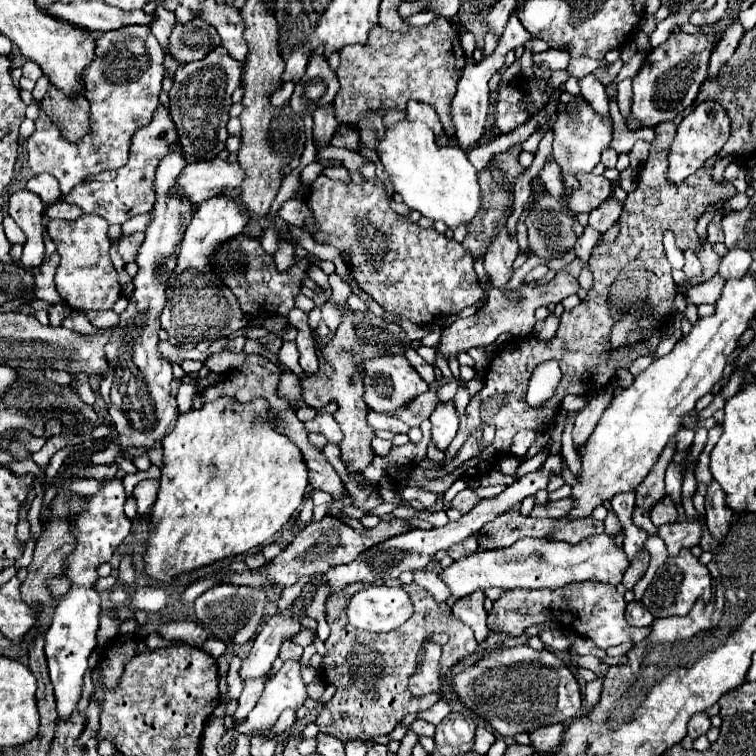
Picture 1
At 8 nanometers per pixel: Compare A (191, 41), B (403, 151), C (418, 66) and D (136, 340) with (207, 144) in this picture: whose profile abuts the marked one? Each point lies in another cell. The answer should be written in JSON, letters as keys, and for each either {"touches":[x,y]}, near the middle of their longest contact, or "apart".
{"A":{"touches":[203,58]},"B":"apart","C":"apart","D":{"touches":[182,151]}}

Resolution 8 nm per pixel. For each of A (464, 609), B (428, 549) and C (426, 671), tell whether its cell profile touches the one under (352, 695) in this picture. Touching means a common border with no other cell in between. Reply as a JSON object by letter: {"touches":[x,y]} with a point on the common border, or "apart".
{"A":{"touches":[464,623]},"B":{"touches":[342,591]},"C":{"touches":[408,680]}}

